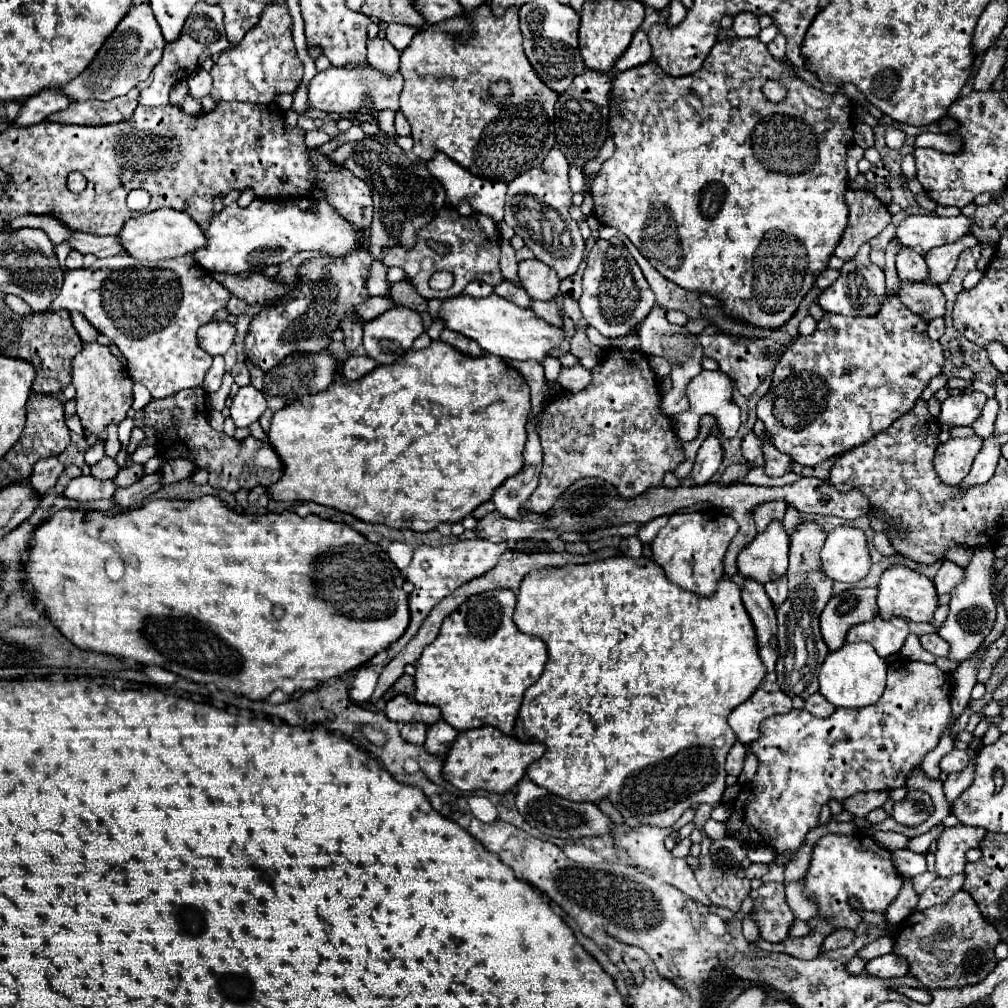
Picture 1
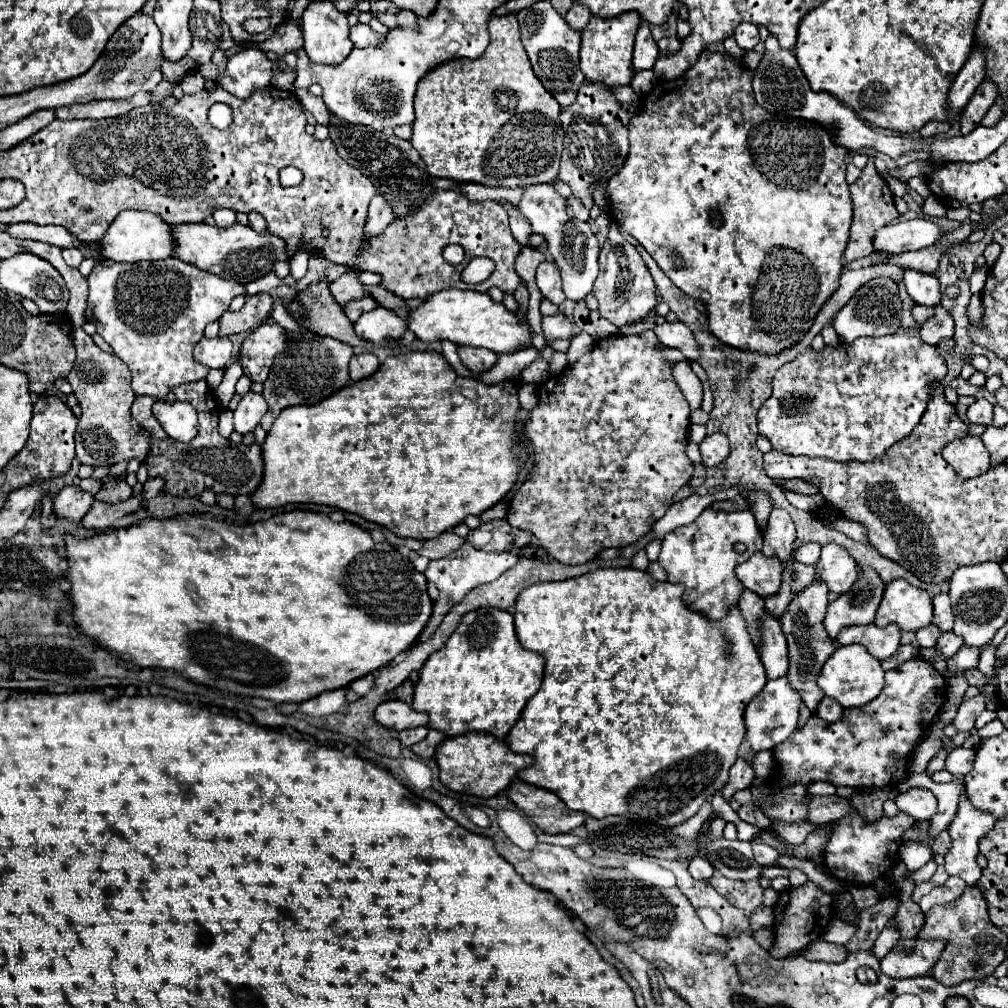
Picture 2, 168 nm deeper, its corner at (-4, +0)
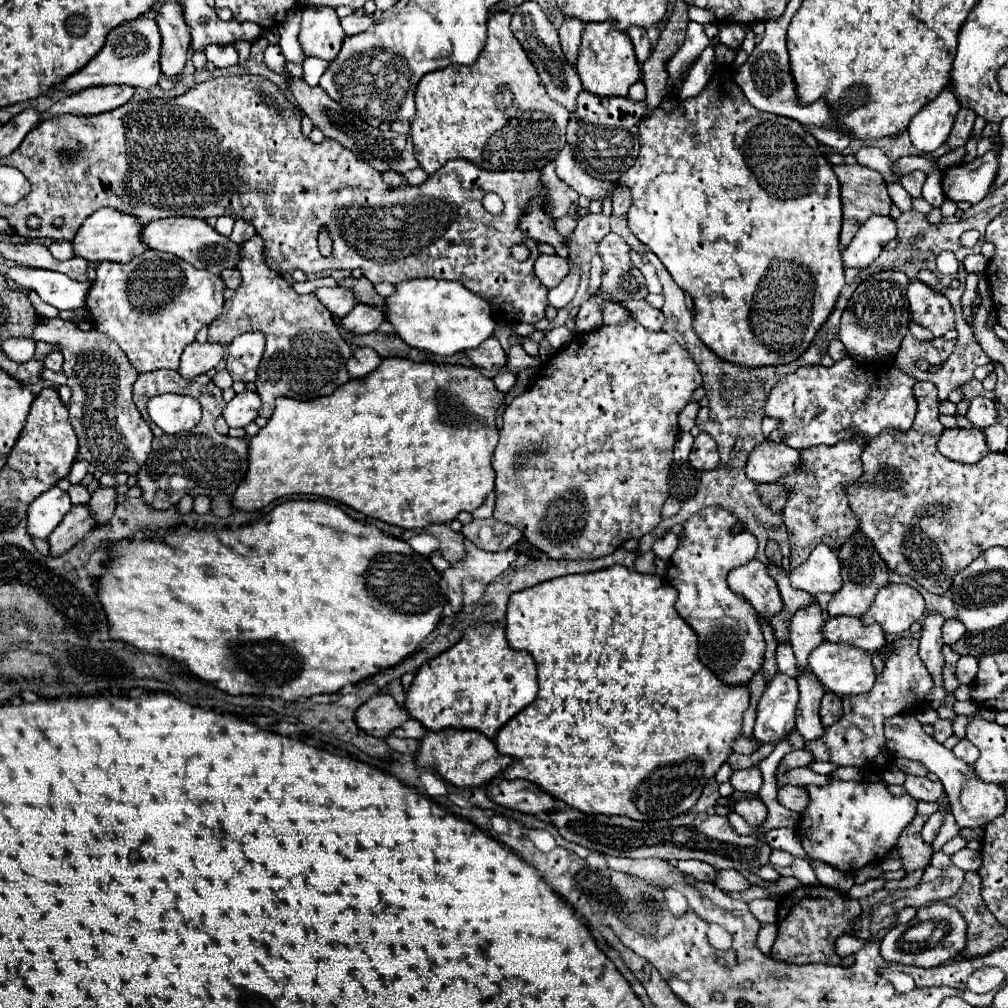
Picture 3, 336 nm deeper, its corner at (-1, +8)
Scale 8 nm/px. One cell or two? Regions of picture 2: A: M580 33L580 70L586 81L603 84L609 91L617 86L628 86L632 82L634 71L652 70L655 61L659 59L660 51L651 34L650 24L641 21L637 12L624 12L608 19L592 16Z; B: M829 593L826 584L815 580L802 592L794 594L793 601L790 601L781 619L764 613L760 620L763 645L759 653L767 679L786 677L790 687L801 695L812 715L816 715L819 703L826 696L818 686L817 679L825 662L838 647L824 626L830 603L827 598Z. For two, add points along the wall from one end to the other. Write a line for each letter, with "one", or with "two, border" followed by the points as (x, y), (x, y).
A: two, border (642, 21), (637, 28), (633, 42), (631, 63), (634, 70)
B: two, border (780, 619), (779, 624), (786, 639), (789, 661), (786, 676)

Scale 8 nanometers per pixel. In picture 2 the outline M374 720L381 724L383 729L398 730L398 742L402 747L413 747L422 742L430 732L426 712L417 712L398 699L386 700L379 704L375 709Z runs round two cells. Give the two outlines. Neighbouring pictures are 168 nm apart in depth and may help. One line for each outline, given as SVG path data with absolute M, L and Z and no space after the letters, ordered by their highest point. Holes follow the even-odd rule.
M386 700L377 706L374 720L383 726L383 729L410 730L418 726L427 726L428 715L426 712L417 712L402 700Z
M418 726L418 728L403 730L399 732L398 742L402 744L402 747L413 747L413 745L422 742L429 732L430 728L427 726Z

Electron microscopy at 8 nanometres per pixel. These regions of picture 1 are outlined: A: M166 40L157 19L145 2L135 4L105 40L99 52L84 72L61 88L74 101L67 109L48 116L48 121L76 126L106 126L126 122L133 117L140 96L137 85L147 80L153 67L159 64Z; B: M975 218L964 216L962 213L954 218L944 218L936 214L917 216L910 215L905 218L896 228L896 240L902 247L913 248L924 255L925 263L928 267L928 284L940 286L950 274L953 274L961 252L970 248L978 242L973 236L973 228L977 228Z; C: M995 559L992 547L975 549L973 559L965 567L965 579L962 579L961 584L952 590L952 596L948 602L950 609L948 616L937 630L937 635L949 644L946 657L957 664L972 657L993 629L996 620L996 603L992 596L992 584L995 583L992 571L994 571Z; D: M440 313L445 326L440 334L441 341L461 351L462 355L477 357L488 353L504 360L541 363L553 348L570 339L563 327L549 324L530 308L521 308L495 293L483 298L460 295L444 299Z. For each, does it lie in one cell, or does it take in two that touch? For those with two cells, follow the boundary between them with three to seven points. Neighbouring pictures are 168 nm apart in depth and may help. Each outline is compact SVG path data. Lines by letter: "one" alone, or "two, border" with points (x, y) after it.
A: two, border (136, 87), (134, 86), (123, 95), (108, 100), (91, 98), (74, 101)
B: two, border (972, 235), (967, 234), (957, 242), (948, 242), (932, 247), (924, 255)
C: one
D: two, border (445, 328), (458, 331), (471, 338), (483, 352)

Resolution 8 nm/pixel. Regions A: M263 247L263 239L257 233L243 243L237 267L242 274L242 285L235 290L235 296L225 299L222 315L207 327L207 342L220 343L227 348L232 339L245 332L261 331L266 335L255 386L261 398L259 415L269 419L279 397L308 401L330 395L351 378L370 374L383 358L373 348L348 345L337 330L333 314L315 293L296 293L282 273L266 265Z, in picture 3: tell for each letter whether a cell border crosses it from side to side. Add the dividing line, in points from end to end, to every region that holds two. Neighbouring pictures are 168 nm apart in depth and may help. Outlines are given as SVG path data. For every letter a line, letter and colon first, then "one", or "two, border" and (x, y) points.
A: two, border (353, 348), (345, 364), (346, 370), (351, 377)

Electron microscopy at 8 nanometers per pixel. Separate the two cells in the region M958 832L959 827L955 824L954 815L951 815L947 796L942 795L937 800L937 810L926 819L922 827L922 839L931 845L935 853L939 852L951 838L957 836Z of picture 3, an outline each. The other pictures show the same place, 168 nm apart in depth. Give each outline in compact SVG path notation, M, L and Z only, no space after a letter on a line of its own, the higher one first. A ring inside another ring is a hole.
M942 795L937 800L937 810L926 819L924 826L922 827L921 836L922 839L924 839L924 842L927 842L928 845L931 845L931 842L936 838L938 831L940 831L946 816L947 805L949 805L947 796Z
M949 805L946 806L946 816L936 835L934 841L931 842L931 848L935 852L939 852L940 849L949 841L958 835L959 827L955 824L954 815L951 815L951 808Z

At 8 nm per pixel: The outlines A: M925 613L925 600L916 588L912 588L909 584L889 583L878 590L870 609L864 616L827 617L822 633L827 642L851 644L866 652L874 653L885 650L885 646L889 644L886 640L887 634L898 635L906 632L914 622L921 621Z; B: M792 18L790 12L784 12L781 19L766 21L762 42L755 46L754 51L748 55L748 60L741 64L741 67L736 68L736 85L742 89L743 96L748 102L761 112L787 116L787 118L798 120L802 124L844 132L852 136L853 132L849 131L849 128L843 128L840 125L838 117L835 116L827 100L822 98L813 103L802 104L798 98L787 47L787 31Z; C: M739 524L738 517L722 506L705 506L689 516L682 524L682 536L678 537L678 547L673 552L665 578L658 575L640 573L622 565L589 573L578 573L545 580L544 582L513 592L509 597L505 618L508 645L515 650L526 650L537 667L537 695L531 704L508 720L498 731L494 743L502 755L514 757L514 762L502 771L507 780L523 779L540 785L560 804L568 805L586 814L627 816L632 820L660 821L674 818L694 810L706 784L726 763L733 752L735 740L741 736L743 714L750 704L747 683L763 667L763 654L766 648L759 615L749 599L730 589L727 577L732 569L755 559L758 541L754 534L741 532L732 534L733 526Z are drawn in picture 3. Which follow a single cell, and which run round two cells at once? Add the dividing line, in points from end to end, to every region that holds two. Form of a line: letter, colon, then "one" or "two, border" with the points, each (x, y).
A: two, border (861, 618), (861, 621), (866, 624), (876, 622), (886, 634)
B: one
C: two, border (664, 580), (676, 591), (675, 610), (697, 635), (699, 659), (726, 683), (746, 684)

